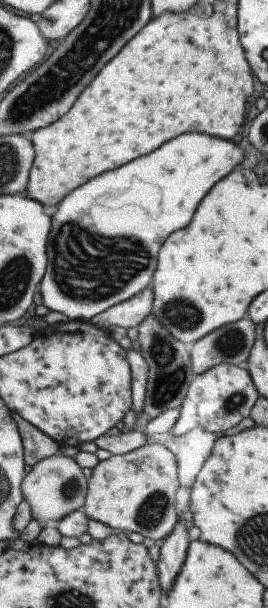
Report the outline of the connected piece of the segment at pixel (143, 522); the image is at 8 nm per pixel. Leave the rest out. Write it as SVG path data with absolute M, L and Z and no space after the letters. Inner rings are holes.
M144 443L140 448L121 455L111 455L103 461L98 461L87 480L86 494L82 510L88 519L92 519L114 531L125 533L136 532L144 538L164 539L177 522L176 502L181 488L179 486L176 461L174 455L166 446L159 443Z

